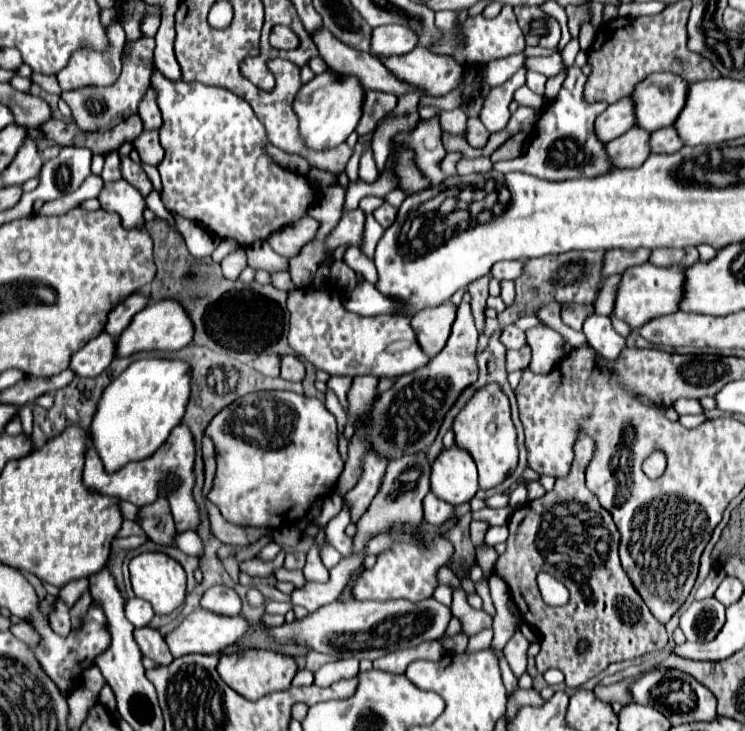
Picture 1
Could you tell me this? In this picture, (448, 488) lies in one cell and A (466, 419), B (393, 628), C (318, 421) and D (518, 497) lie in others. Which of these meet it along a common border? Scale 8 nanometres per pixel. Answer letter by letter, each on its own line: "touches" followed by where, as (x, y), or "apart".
A: touches (472, 459)
B: apart
C: apart
D: apart

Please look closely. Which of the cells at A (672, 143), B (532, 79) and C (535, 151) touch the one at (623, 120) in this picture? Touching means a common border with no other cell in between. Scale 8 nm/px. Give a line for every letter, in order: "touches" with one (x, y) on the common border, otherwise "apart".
A: apart
B: apart
C: touches (593, 126)

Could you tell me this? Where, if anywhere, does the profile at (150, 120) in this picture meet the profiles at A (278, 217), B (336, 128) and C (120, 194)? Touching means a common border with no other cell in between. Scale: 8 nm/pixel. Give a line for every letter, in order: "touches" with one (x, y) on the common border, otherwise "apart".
A: touches (157, 106)
B: apart
C: apart

